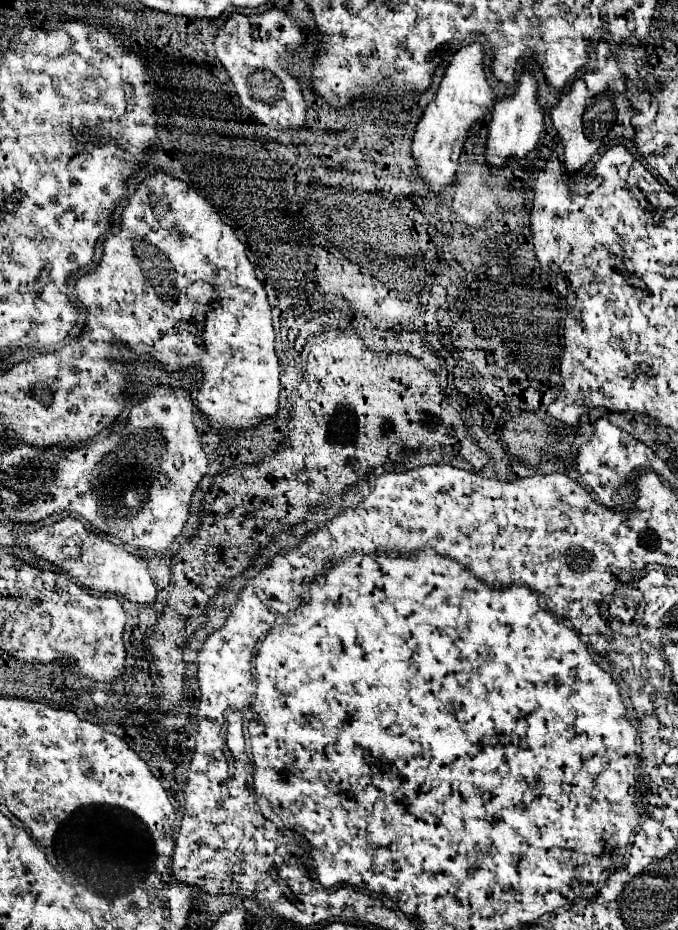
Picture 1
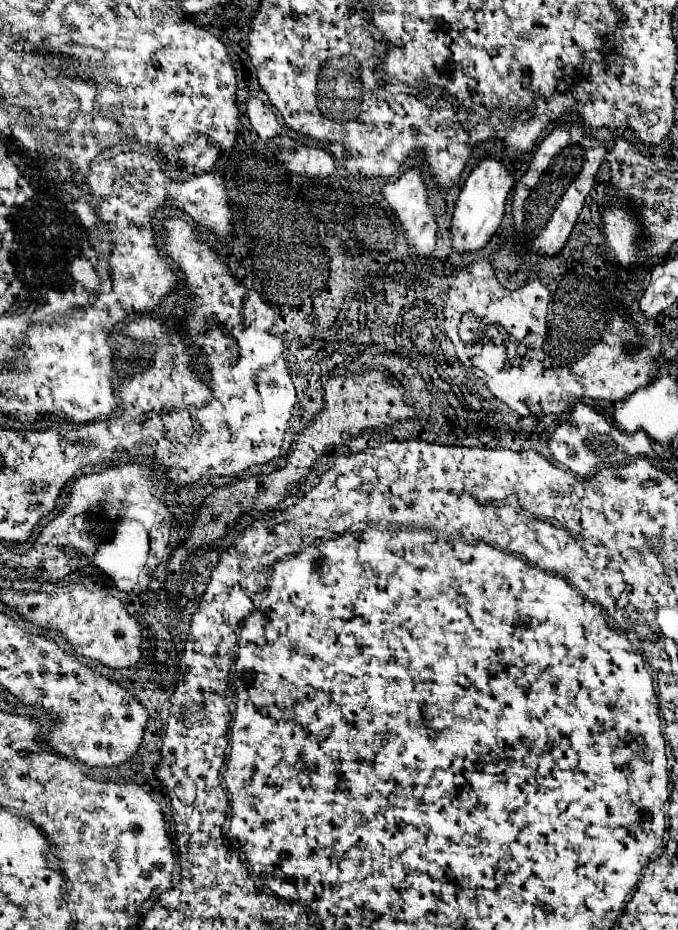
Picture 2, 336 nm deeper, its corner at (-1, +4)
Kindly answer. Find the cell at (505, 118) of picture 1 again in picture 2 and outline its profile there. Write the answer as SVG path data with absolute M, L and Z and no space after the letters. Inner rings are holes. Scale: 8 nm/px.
M485 156L479 160L479 164L467 176L453 212L453 222L451 222L453 246L459 252L473 252L489 242L489 238L495 234L495 230L501 224L501 218L505 214L505 200L513 184L515 184L513 172L503 164L501 158Z

